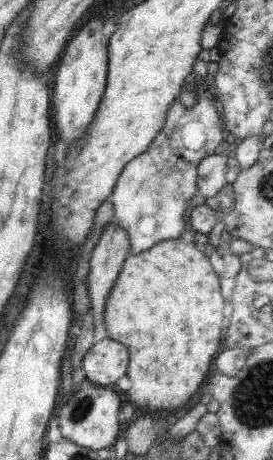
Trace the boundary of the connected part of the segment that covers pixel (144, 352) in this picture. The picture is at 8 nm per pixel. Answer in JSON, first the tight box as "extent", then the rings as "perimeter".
{"extent":[103,237,225,413],"perimeter":[[[181,237],[164,240],[140,253],[130,252],[125,257],[121,272],[107,295],[103,318],[105,336],[127,347],[130,361],[126,375],[132,382],[128,395],[138,413],[176,412],[203,387],[203,378],[211,374],[209,366],[213,366],[214,357],[223,347],[221,330],[225,302],[217,276],[203,249]]]}

